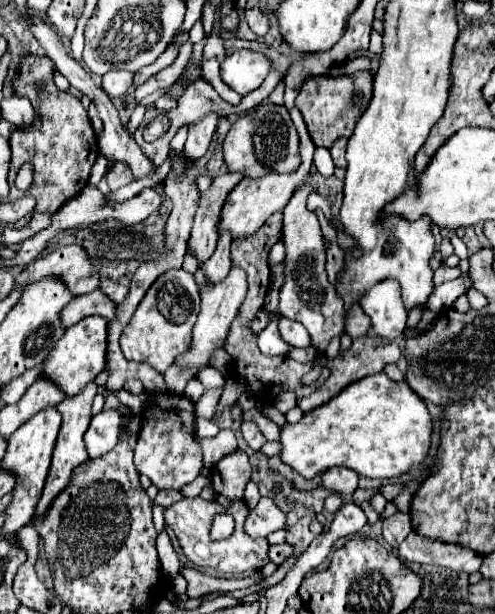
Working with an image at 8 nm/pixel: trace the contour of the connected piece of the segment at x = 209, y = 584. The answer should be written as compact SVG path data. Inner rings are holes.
M181 567L179 573L187 579L188 587L186 593L189 597L201 597L203 593L208 592L229 592L236 589L247 589L247 587L253 587L255 583L265 579L261 573L255 573L251 577L227 580L207 575L207 573L201 573L201 571L191 569L191 567Z

